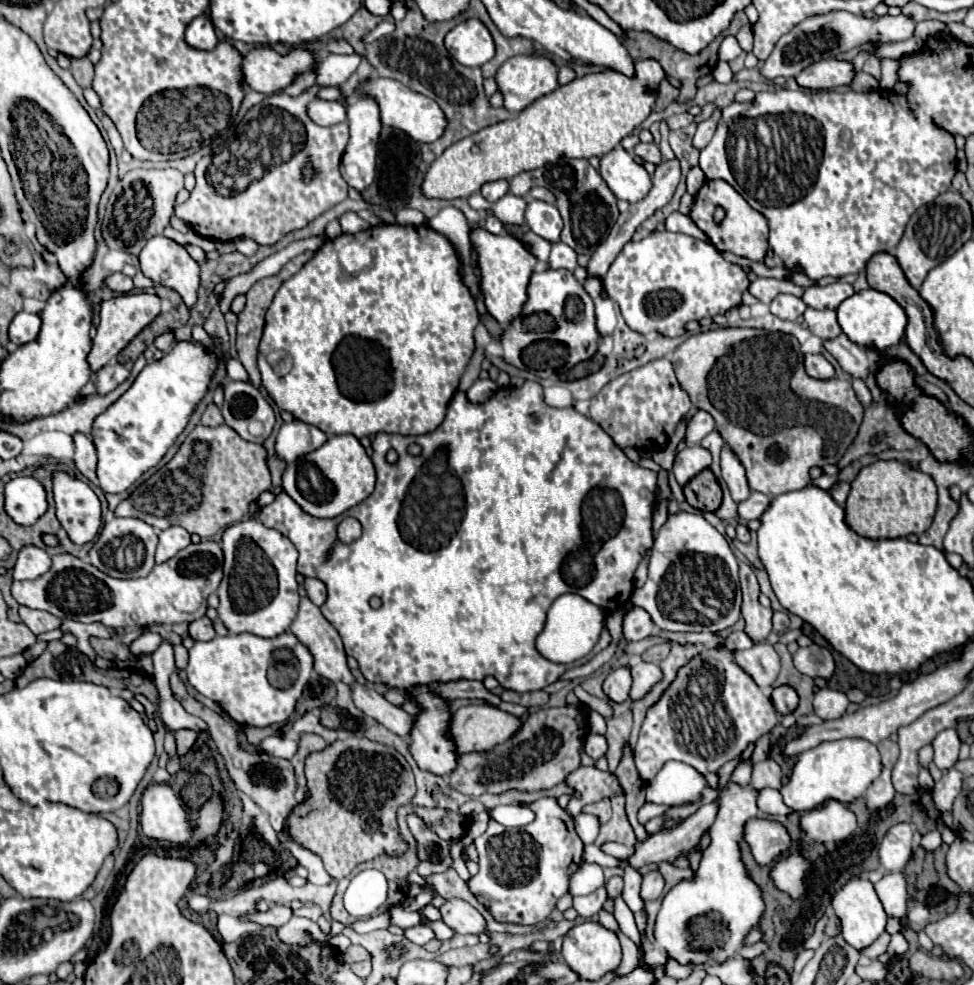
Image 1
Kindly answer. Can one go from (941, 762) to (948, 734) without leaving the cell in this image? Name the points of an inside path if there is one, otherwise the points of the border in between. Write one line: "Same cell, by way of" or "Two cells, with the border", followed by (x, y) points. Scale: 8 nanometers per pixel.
Same cell, by way of (944, 761)

